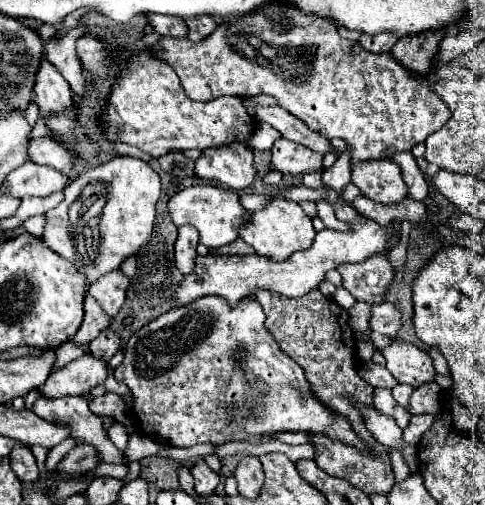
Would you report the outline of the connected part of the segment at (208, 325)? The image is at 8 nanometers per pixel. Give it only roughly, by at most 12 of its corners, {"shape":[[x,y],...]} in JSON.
{"shape":[[218,296],[134,332],[114,378],[180,448],[322,432],[256,300]]}

